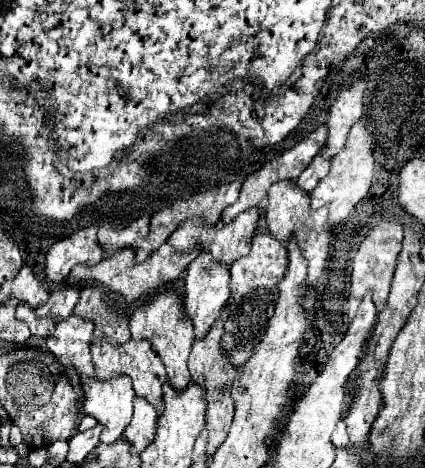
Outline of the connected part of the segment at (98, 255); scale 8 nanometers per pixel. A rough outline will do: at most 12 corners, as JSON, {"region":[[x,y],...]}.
{"region":[[96,225],[48,249],[44,275],[62,283],[78,263],[96,265]]}

